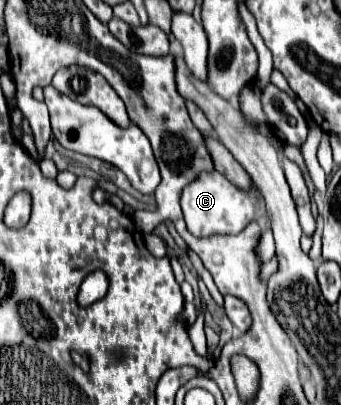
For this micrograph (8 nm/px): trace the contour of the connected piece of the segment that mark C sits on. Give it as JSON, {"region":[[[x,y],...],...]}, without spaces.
{"region":[[[202,172],[198,180],[188,184],[182,192],[182,212],[188,230],[198,236],[214,236],[214,234],[238,234],[246,228],[248,222],[260,222],[264,218],[264,200],[262,194],[254,188],[252,192],[238,190],[232,182],[228,182],[220,172]]]}

